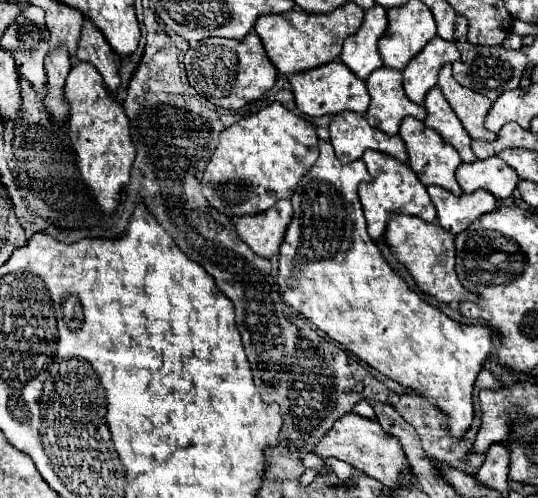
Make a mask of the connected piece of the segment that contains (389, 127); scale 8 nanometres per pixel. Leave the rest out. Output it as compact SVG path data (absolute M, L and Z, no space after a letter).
M380 67L366 79L366 87L372 101L364 117L370 125L374 125L374 129L380 129L386 135L396 135L404 117L416 117L424 121L424 107L412 103L404 95L402 71Z

